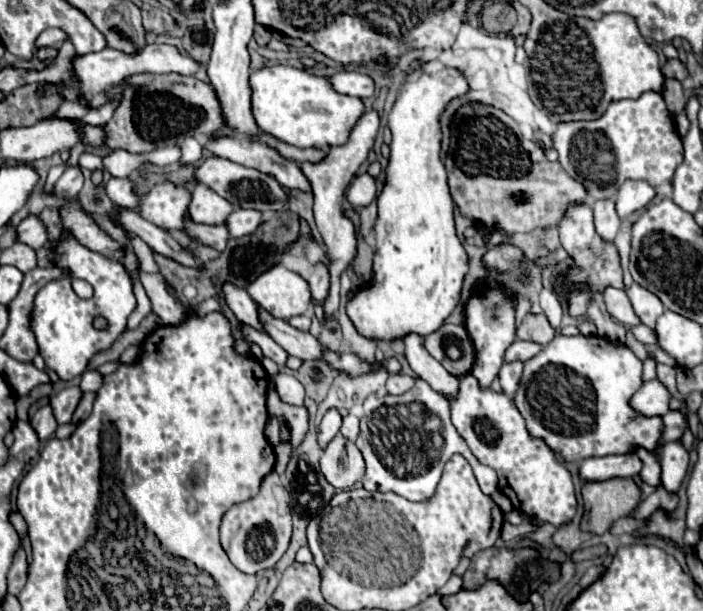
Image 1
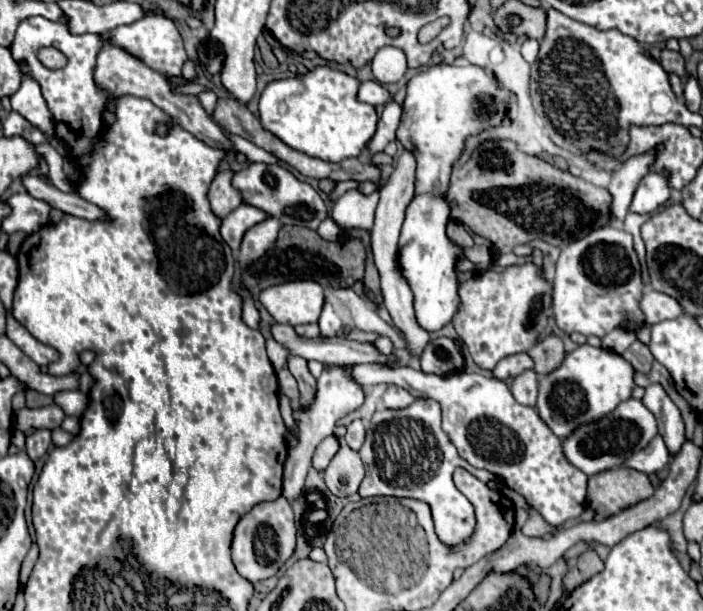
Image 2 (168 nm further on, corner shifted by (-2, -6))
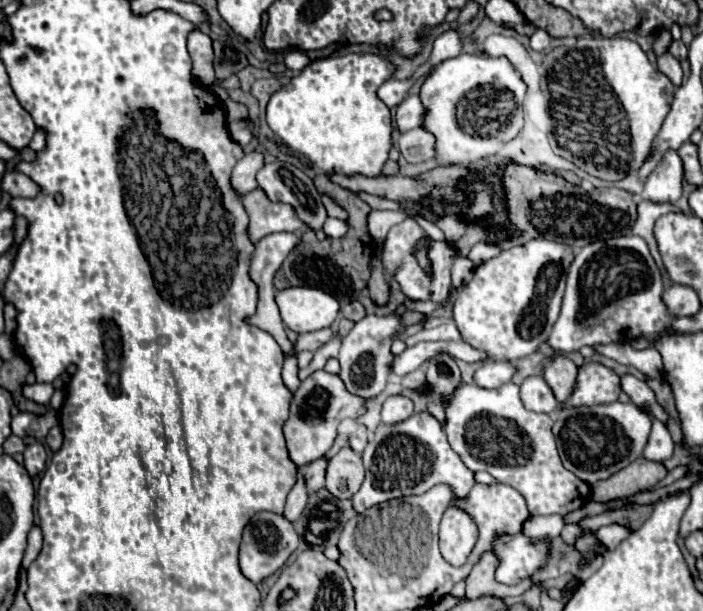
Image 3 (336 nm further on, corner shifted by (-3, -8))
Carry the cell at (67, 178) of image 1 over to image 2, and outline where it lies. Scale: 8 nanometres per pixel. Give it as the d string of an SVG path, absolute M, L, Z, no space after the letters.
M28 193L8 197L8 205L12 207L12 213L4 219L2 225L6 233L14 233L14 231L26 231L28 235L36 233L48 223L48 213L52 209L50 203L36 199Z

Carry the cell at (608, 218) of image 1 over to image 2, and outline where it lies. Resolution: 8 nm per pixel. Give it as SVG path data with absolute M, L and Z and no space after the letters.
M652 153L632 157L612 175L612 181L608 185L608 193L612 195L610 221L624 221L632 195L636 191L636 185L648 173L648 167L652 165L652 161L654 161Z

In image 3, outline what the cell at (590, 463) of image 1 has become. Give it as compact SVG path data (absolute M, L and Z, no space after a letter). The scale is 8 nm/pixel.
M651 417L651 421L653 421L653 429L651 429L651 435L649 435L649 441L645 445L643 455L647 459L657 459L659 463L663 463L673 455L675 443L673 443L673 439L671 439L663 421L659 421L655 417Z

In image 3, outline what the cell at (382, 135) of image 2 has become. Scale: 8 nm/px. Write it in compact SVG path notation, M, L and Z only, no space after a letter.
M411 93L395 111L395 121L397 121L397 127L401 131L409 131L413 127L419 127L425 119L425 105L421 103L419 95L417 93Z

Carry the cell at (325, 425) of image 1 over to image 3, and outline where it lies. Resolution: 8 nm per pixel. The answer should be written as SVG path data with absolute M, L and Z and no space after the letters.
M323 457L317 459L317 463L309 463L309 467L305 467L303 477L305 477L305 485L307 485L309 493L317 493L323 487L325 467L327 467L327 461Z

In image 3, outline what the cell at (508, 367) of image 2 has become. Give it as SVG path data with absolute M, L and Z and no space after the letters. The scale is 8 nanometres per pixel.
M489 361L475 371L473 381L475 381L475 385L479 385L483 389L493 389L493 387L501 387L501 385L509 383L513 373L515 373L515 367L509 367L509 363Z

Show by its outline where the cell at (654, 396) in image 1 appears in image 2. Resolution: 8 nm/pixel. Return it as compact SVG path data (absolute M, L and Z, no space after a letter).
M628 399L620 403L608 417L596 421L596 425L582 425L580 429L576 429L572 437L562 441L562 451L574 467L584 471L586 475L596 475L600 471L620 467L632 453L644 449L656 435L658 425L654 413L640 399Z

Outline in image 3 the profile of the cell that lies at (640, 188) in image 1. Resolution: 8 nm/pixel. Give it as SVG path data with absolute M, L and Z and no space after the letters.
M667 149L653 173L647 177L641 197L655 203L675 203L681 197L681 181L683 161L675 149Z

